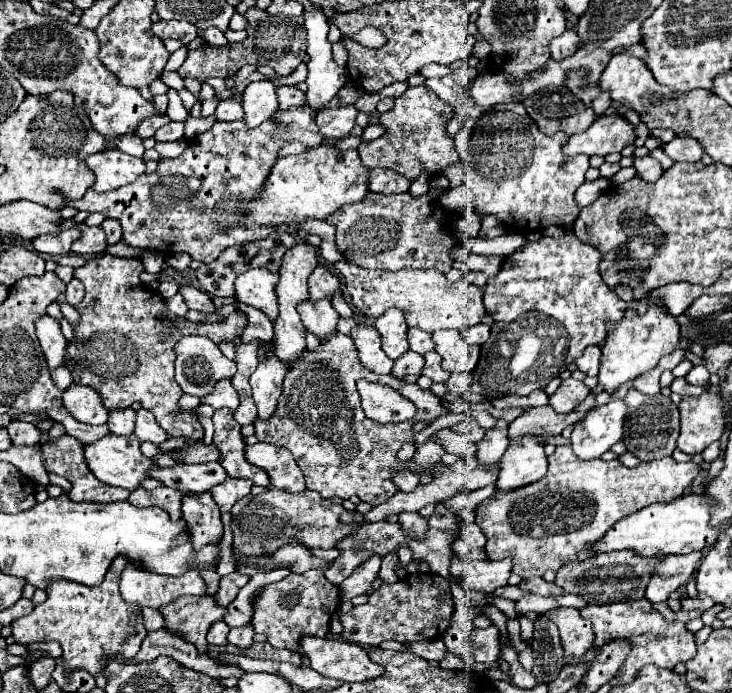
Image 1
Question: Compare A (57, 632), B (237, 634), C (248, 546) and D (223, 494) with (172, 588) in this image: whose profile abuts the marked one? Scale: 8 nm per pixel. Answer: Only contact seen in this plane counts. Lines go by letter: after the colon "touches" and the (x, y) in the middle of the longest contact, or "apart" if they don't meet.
A: touches (121, 593)
B: apart
C: apart
D: apart

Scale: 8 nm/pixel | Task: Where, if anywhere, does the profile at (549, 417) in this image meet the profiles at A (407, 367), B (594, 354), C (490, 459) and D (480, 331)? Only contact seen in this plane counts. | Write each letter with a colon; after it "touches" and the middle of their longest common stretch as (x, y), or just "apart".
A: apart
B: apart
C: touches (507, 432)
D: apart

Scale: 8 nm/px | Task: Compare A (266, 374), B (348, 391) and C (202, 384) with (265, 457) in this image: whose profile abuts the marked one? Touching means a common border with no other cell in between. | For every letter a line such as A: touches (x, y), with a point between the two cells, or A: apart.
A: apart
B: touches (292, 457)
C: apart

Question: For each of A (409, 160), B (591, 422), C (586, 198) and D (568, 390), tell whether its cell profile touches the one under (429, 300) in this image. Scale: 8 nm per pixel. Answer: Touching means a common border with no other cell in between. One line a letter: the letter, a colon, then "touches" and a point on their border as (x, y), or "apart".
A: apart
B: apart
C: apart
D: apart

